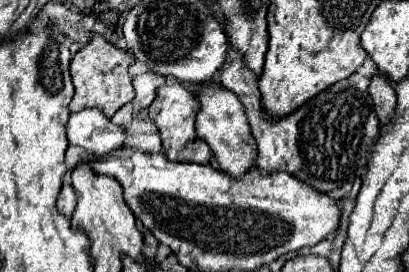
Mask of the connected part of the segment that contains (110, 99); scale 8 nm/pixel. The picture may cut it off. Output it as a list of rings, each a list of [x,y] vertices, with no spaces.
[[[92,34],[90,42],[82,46],[70,60],[70,76],[74,84],[74,100],[70,102],[70,112],[80,112],[84,108],[100,108],[106,116],[114,116],[118,108],[134,100],[132,76],[128,74],[128,64],[132,62],[132,54],[116,48],[106,42],[100,34]]]

